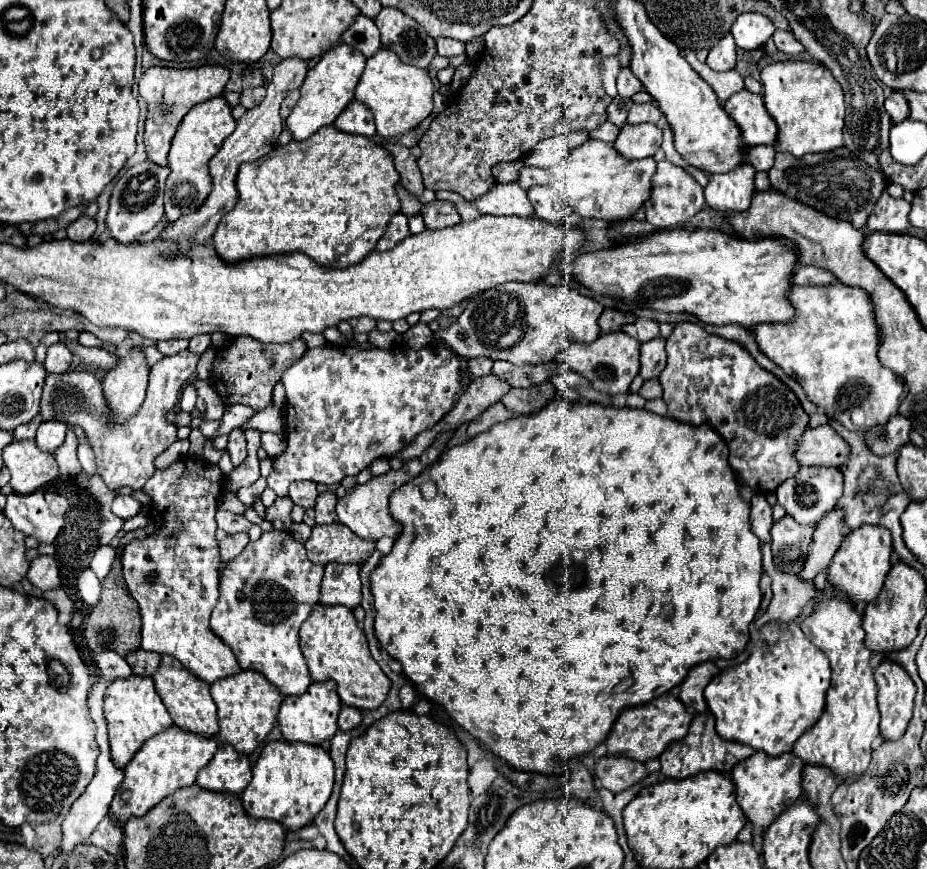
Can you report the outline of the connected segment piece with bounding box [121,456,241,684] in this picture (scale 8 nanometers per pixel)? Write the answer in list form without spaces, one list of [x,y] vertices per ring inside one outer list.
[[[195,456],[177,460],[165,470],[155,470],[155,474],[141,490],[149,496],[149,516],[155,522],[155,530],[141,542],[129,542],[121,554],[125,584],[141,610],[141,648],[157,654],[175,656],[189,672],[209,684],[241,670],[231,648],[219,636],[215,636],[209,626],[209,616],[217,604],[219,588],[221,556],[219,544],[215,540],[215,512],[217,500],[223,492],[223,480],[225,476],[217,464],[203,462]]]

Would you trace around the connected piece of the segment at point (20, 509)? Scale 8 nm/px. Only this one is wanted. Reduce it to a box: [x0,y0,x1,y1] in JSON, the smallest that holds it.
[3,490,69,544]

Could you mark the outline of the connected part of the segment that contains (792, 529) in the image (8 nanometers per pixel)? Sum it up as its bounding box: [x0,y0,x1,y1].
[771,516,815,574]

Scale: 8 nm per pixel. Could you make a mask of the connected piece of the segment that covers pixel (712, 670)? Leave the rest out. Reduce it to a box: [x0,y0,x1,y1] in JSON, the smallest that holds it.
[679,662,719,714]

